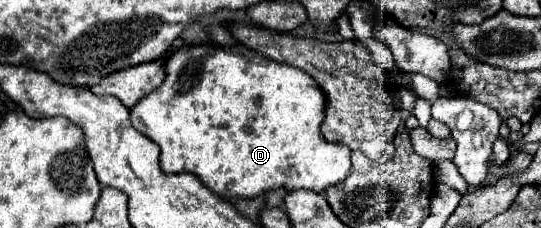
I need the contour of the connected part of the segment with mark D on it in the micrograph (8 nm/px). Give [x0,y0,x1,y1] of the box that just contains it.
[132,42,350,198]

